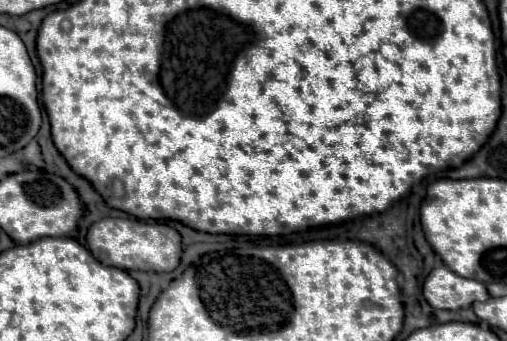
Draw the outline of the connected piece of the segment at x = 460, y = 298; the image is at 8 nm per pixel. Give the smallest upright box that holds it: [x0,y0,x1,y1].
[423,266,487,310]

